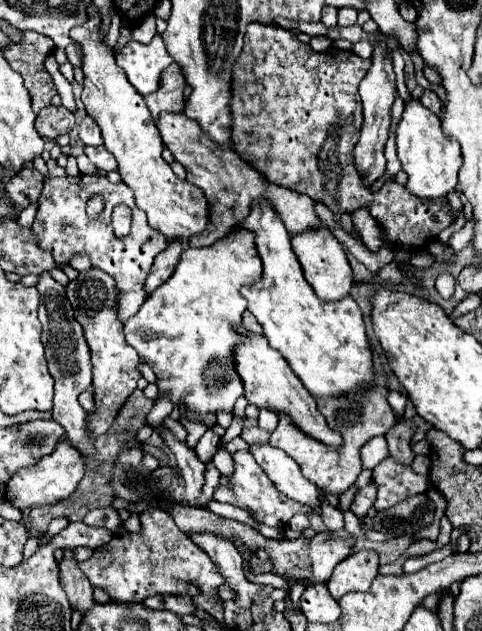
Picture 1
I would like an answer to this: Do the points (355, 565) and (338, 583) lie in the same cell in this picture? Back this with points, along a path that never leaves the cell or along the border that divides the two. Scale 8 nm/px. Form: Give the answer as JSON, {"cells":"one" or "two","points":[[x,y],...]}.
{"cells":"one","points":[[346,574]]}

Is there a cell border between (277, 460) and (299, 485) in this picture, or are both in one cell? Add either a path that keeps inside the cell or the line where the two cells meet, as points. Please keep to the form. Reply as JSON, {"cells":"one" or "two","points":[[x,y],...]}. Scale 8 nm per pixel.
{"cells":"one","points":[[286,475]]}

